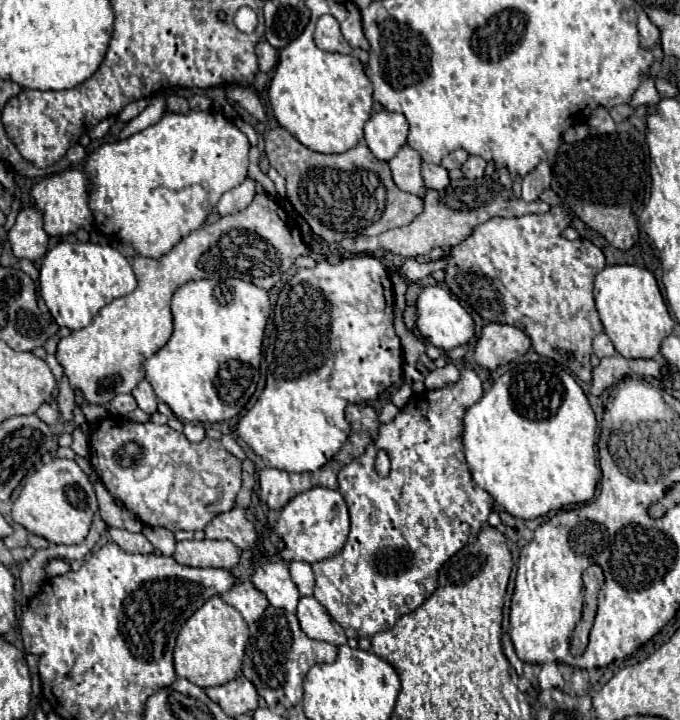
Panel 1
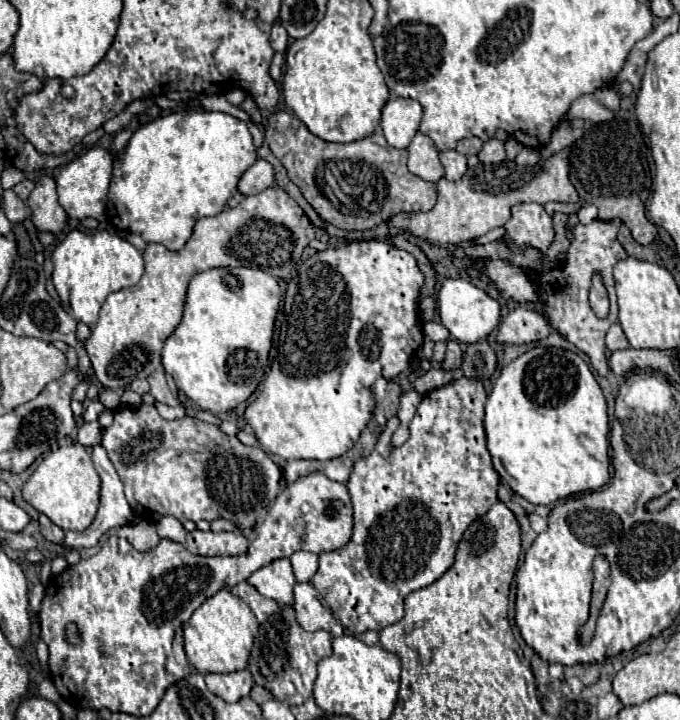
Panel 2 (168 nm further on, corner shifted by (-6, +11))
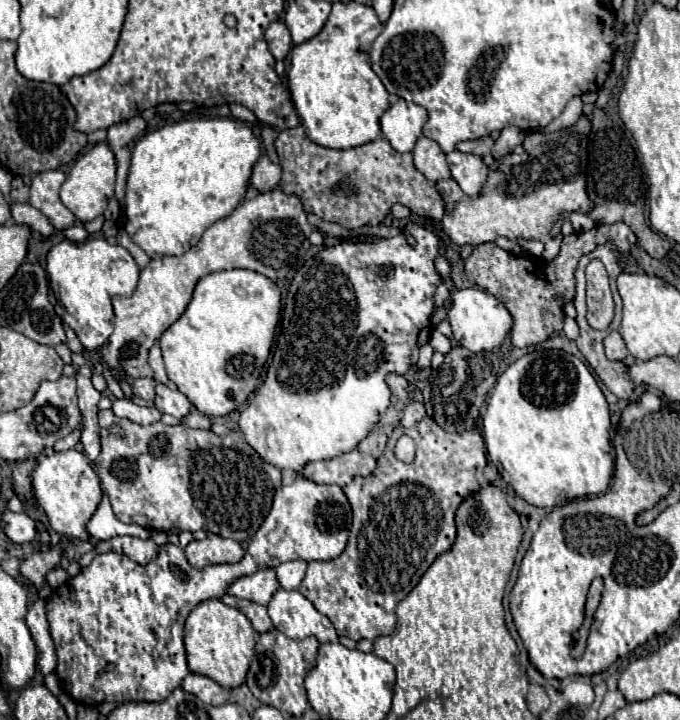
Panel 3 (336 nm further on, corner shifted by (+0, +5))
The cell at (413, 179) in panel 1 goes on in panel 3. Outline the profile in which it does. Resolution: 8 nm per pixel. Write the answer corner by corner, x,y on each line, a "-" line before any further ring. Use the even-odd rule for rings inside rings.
420,137
414,147
414,165
418,171
424,173
430,181
442,181
450,179
450,167
446,163
446,153
440,149
440,145
428,137

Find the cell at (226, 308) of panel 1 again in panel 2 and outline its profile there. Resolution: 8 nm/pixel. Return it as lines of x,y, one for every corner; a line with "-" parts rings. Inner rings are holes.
260,269
196,273
186,291
184,317
162,347
164,371
198,409
214,415
236,409
264,379
278,305
278,281

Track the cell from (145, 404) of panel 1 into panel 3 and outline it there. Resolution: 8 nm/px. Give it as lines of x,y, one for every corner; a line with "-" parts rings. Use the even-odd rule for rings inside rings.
156,385
156,409
162,413
170,413
176,419
182,419
184,415
188,415
188,411
192,409
192,403
188,401
186,395
182,395
180,391
172,391
166,385

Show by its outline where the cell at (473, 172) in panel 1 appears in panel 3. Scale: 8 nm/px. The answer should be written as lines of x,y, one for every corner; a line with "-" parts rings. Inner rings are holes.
506,127
506,129
500,133
500,137
496,139
494,149
492,149
492,155
494,155
496,159
500,159
502,155
514,151
516,145
522,145
522,141
524,141
526,135
528,135
528,131
520,131
520,127

